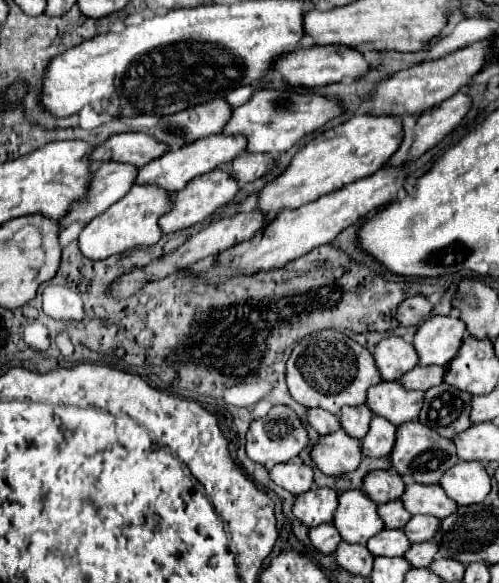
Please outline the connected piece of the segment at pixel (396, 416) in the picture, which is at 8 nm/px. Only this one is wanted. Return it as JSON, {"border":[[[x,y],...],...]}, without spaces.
{"border":[[[377,383],[367,391],[367,407],[393,425],[415,421],[423,405],[421,391],[407,391],[401,383]]]}

